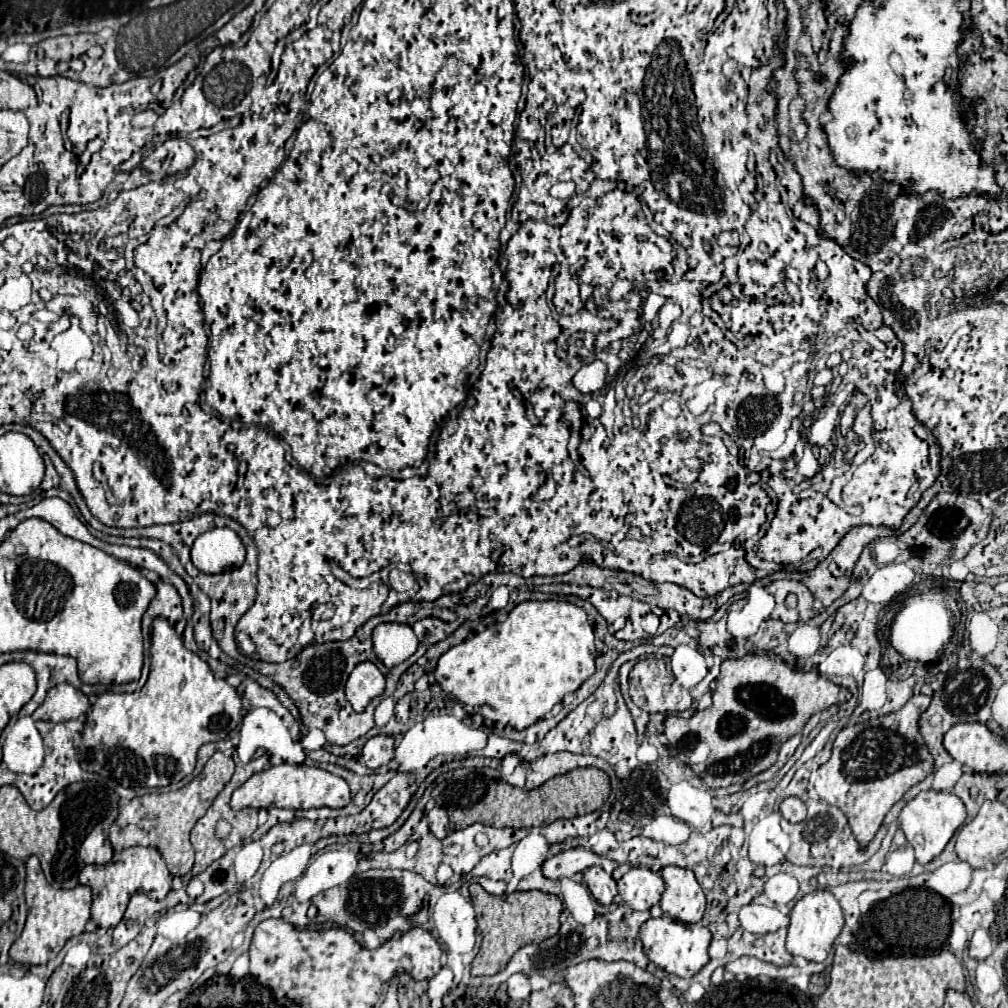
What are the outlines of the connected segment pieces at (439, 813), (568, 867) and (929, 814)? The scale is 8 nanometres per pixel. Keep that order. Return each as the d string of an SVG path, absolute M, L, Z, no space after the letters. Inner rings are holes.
M432 808L428 814L428 824L430 824L430 832L436 836L436 838L444 838L450 830L450 822L448 822L448 814L444 808Z
M578 846L578 848L566 848L566 850L558 852L556 856L552 856L550 860L546 860L542 864L542 874L546 878L560 880L560 878L574 876L576 872L584 872L590 866L602 866L608 874L612 874L620 864L616 860L598 856L592 850Z
M928 790L928 792L920 792L912 802L904 806L900 814L900 828L904 830L908 844L914 848L916 860L920 864L928 864L942 854L944 846L954 836L954 832L964 824L964 820L966 820L966 808L958 796L950 792Z

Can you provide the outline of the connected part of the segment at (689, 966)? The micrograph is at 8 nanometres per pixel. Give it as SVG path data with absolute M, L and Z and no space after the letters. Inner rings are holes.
M668 916L662 918L650 918L640 932L644 952L650 958L652 964L662 968L668 974L676 974L682 978L692 978L696 976L710 960L708 956L708 946L712 940L712 934L706 926L702 924L686 924L686 922L676 922Z

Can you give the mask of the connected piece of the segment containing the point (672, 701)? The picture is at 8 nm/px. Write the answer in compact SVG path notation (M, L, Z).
M640 660L632 668L628 680L632 702L650 714L674 714L692 706L692 694L672 678L664 660Z

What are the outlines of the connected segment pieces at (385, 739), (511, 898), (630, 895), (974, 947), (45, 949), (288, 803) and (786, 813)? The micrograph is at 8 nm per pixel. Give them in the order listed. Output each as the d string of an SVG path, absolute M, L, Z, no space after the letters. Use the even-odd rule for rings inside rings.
M374 736L366 742L362 754L360 754L360 762L364 760L364 764L370 768L370 770L376 770L380 766L386 766L390 760L394 758L394 740L392 736Z
M470 884L470 898L476 910L476 920L478 920L478 928L482 932L482 946L480 952L476 954L474 962L472 962L472 976L492 976L498 974L500 970L504 970L504 966L510 962L510 958L514 956L516 950L520 950L526 944L532 942L542 942L550 936L554 936L560 928L560 914L562 914L562 902L558 900L558 896L554 894L544 894L540 890L530 890L530 892L514 892L514 894L502 894L502 896L490 896L480 884Z
M630 868L618 880L618 892L626 906L634 910L650 910L658 904L664 892L664 880L658 872L648 868Z
M978 928L970 940L970 956L976 960L984 960L992 954L992 940L986 928Z
M30 856L26 862L26 904L28 904L28 918L20 938L10 948L10 958L20 964L46 964L52 956L56 956L68 938L78 936L84 932L84 924L90 920L90 906L92 906L92 892L88 886L76 886L72 890L58 890L52 888L40 868L40 860Z
M278 764L264 772L254 774L250 780L246 780L240 788L234 790L230 806L234 810L242 808L288 808L288 810L308 810L308 808L344 808L350 802L350 788L348 784L320 768L308 768L304 764Z
M790 796L786 800L782 800L780 804L780 812L788 822L802 822L806 818L806 806L800 798Z

